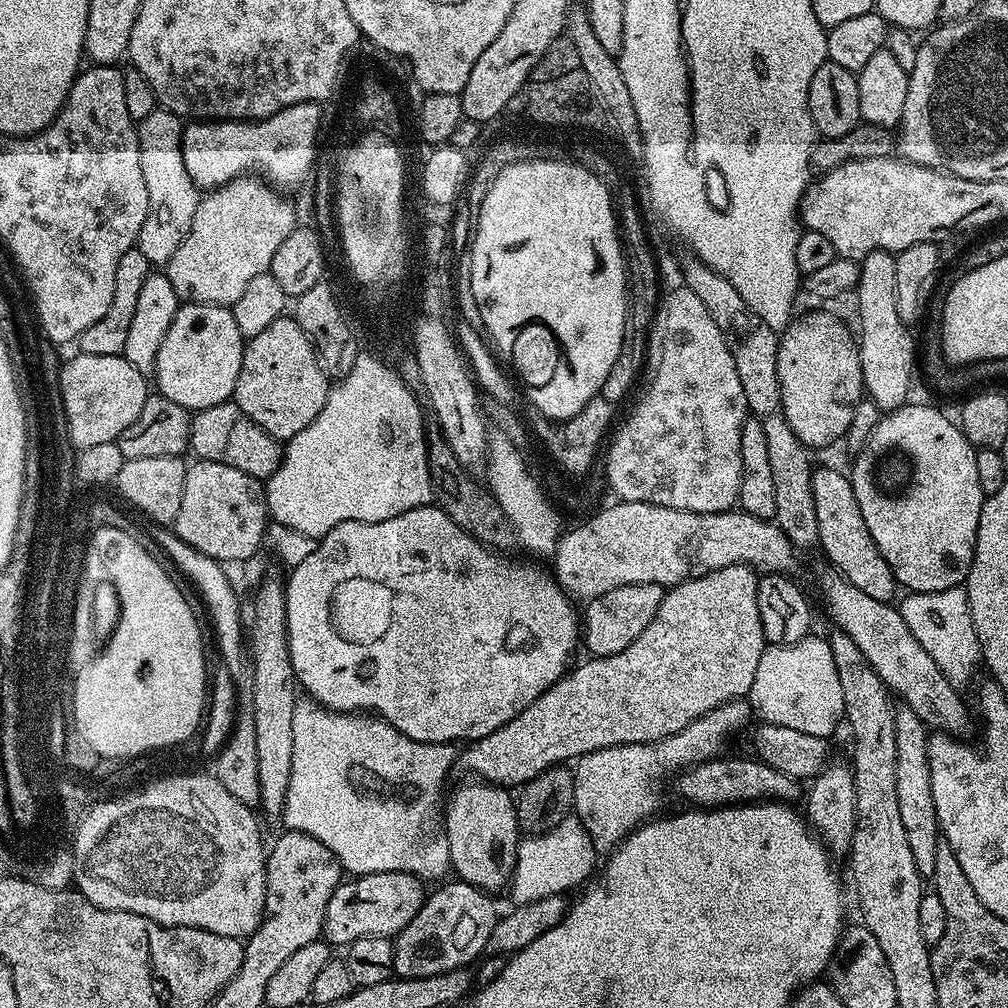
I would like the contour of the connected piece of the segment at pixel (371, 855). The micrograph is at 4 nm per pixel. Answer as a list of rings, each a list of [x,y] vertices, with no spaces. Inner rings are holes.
[[[300,698],[300,699],[297,699],[297,701],[296,701],[296,709],[295,709],[295,710],[294,710],[294,758],[293,758],[293,759],[292,759],[292,761],[291,761],[291,762],[290,762],[290,786],[289,786],[289,787],[288,787],[288,789],[287,789],[287,790],[286,790],[286,802],[285,802],[285,803],[284,803],[284,811],[283,811],[283,813],[282,813],[282,821],[283,821],[283,820],[284,820],[284,825],[283,825],[283,827],[284,827],[284,828],[285,828],[285,829],[287,829],[287,831],[290,831],[290,832],[301,832],[301,833],[302,833],[302,834],[310,834],[310,838],[318,838],[318,842],[322,842],[322,846],[326,846],[326,847],[327,847],[327,848],[329,848],[329,849],[330,849],[330,850],[331,850],[331,851],[332,851],[332,852],[333,852],[333,854],[335,854],[335,855],[336,855],[336,859],[337,859],[337,860],[339,860],[339,862],[340,862],[340,866],[341,866],[341,869],[343,869],[343,871],[344,871],[344,872],[345,872],[345,873],[348,873],[348,874],[351,874],[351,875],[352,875],[352,876],[353,876],[353,877],[358,877],[358,876],[365,876],[365,875],[366,875],[366,874],[378,874],[378,873],[379,873],[379,872],[405,872],[405,873],[406,873],[406,874],[410,874],[410,875],[411,875],[411,876],[419,876],[419,877],[420,877],[420,879],[421,879],[421,880],[423,880],[423,881],[425,881],[425,882],[431,882],[431,880],[436,880],[436,879],[437,879],[437,880],[436,880],[436,881],[439,881],[439,880],[440,880],[440,879],[441,879],[441,878],[444,878],[444,877],[440,877],[440,878],[439,878],[439,876],[444,876],[444,875],[446,875],[446,874],[447,874],[447,875],[449,875],[449,872],[450,872],[450,861],[449,861],[449,859],[448,859],[448,846],[447,846],[447,844],[445,844],[445,843],[444,843],[444,841],[443,841],[443,839],[440,839],[440,838],[436,838],[436,840],[428,840],[428,836],[427,836],[427,834],[426,834],[426,833],[424,833],[424,831],[426,831],[426,830],[427,830],[427,828],[428,828],[428,819],[430,819],[430,818],[431,818],[431,816],[432,816],[432,811],[434,811],[434,810],[435,810],[435,808],[436,808],[436,799],[438,799],[438,798],[439,798],[439,796],[440,796],[440,787],[442,787],[442,786],[443,786],[443,784],[444,784],[444,775],[446,775],[446,774],[447,774],[447,772],[448,772],[448,771],[450,771],[450,770],[451,770],[451,768],[453,768],[453,769],[455,769],[455,768],[456,768],[456,767],[457,767],[457,764],[458,764],[458,748],[457,748],[457,745],[456,745],[456,744],[455,744],[455,743],[450,743],[450,744],[423,744],[423,743],[422,743],[422,742],[418,742],[418,741],[417,741],[417,740],[415,740],[415,739],[414,739],[414,738],[406,738],[406,734],[402,734],[402,733],[401,733],[401,732],[400,732],[400,731],[398,731],[398,729],[396,729],[396,728],[395,728],[395,727],[394,727],[394,726],[390,726],[390,722],[386,722],[386,721],[385,721],[385,720],[383,720],[383,719],[382,719],[382,717],[380,717],[380,716],[377,716],[377,715],[375,715],[375,714],[341,714],[341,713],[338,713],[338,712],[333,712],[333,711],[332,711],[332,709],[331,709],[331,708],[325,708],[325,707],[324,707],[324,705],[323,705],[323,704],[318,704],[318,703],[316,703],[316,701],[315,701],[315,700],[313,700],[313,699],[311,699],[311,698]]]

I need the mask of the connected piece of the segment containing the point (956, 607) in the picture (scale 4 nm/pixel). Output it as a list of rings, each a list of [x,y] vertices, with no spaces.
[[[958,586],[942,590],[940,600],[915,600],[911,594],[908,594],[904,596],[904,601],[899,601],[898,604],[906,626],[910,626],[910,634],[914,634],[914,638],[918,638],[918,642],[922,642],[922,650],[926,650],[926,654],[930,654],[930,658],[934,658],[934,662],[938,662],[940,669],[957,686],[963,686],[975,674],[976,667],[979,669],[982,664],[980,643],[978,634],[974,630],[974,622],[969,620],[968,615],[964,613],[966,605],[968,605],[968,598],[962,598],[962,594],[958,594]]]

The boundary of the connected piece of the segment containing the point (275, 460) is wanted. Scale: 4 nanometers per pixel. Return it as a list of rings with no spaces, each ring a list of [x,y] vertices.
[[[234,400],[199,409],[192,416],[189,447],[197,459],[233,466],[259,480],[271,477],[281,464],[283,456],[281,443],[258,427]]]

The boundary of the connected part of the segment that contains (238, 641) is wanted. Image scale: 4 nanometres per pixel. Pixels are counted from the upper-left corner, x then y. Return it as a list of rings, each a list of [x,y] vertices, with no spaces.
[[[166,528],[161,532],[163,534],[155,536],[155,542],[168,554],[175,566],[191,578],[200,592],[214,626],[216,642],[221,654],[221,663],[227,666],[228,673],[231,674],[234,680],[239,679],[243,668],[244,671],[246,668],[246,646],[245,643],[244,646],[242,644],[242,620],[240,618],[238,598],[227,574],[223,570],[225,567],[219,561],[194,550],[188,543],[182,542],[173,529]]]

